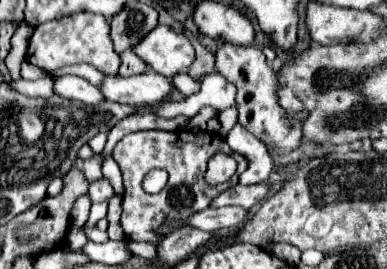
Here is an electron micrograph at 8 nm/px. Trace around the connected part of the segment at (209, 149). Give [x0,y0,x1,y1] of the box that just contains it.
[114,130,248,246]

